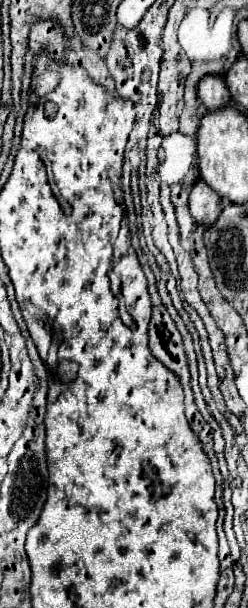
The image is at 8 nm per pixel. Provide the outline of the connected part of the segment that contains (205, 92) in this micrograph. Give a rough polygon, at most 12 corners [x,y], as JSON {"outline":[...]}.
{"outline":[[218,75],[198,83],[198,101],[206,111],[230,105],[226,83]]}

